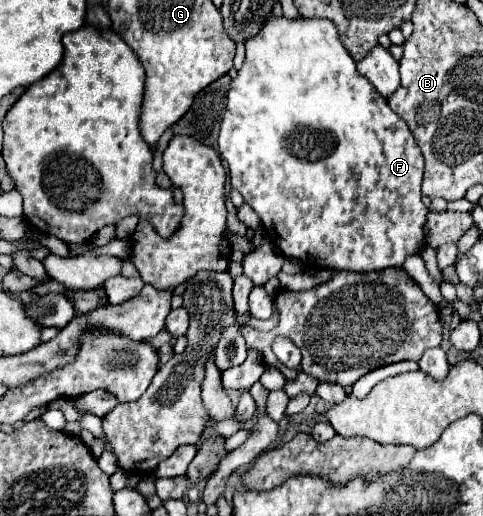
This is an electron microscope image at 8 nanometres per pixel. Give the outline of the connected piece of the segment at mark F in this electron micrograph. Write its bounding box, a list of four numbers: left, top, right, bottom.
[219,16,429,272]

